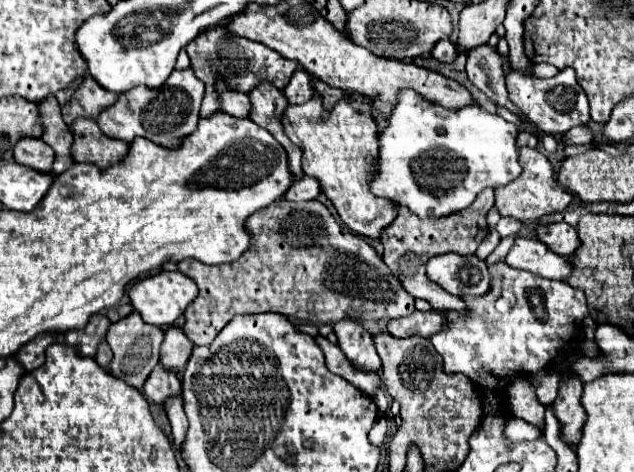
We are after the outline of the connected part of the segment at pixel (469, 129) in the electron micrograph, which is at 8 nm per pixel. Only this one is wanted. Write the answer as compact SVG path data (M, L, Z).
M412 89L398 91L398 101L392 105L386 127L378 131L378 157L376 167L370 175L370 189L374 195L390 199L398 205L408 207L420 219L440 219L466 209L476 195L486 187L508 185L520 175L518 151L516 151L518 129L514 123L488 113L478 105L466 105L450 111L438 103L432 103Z

